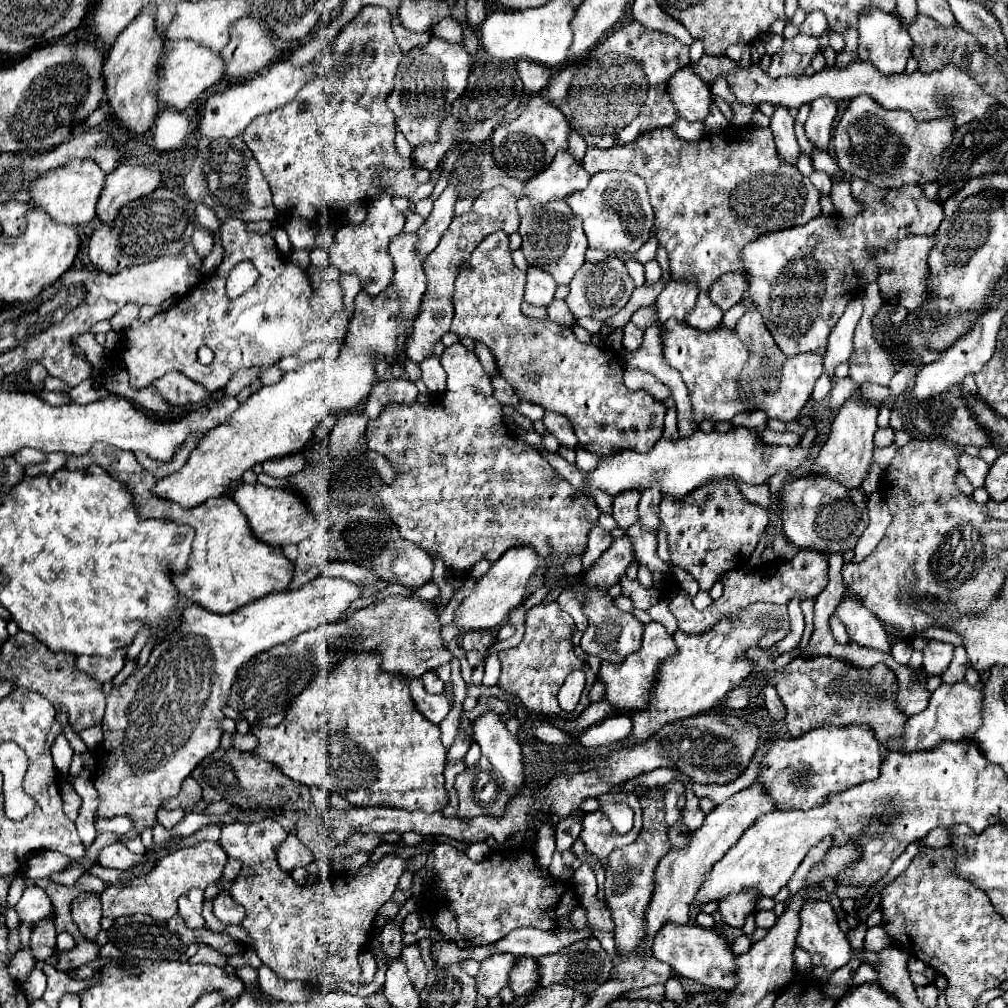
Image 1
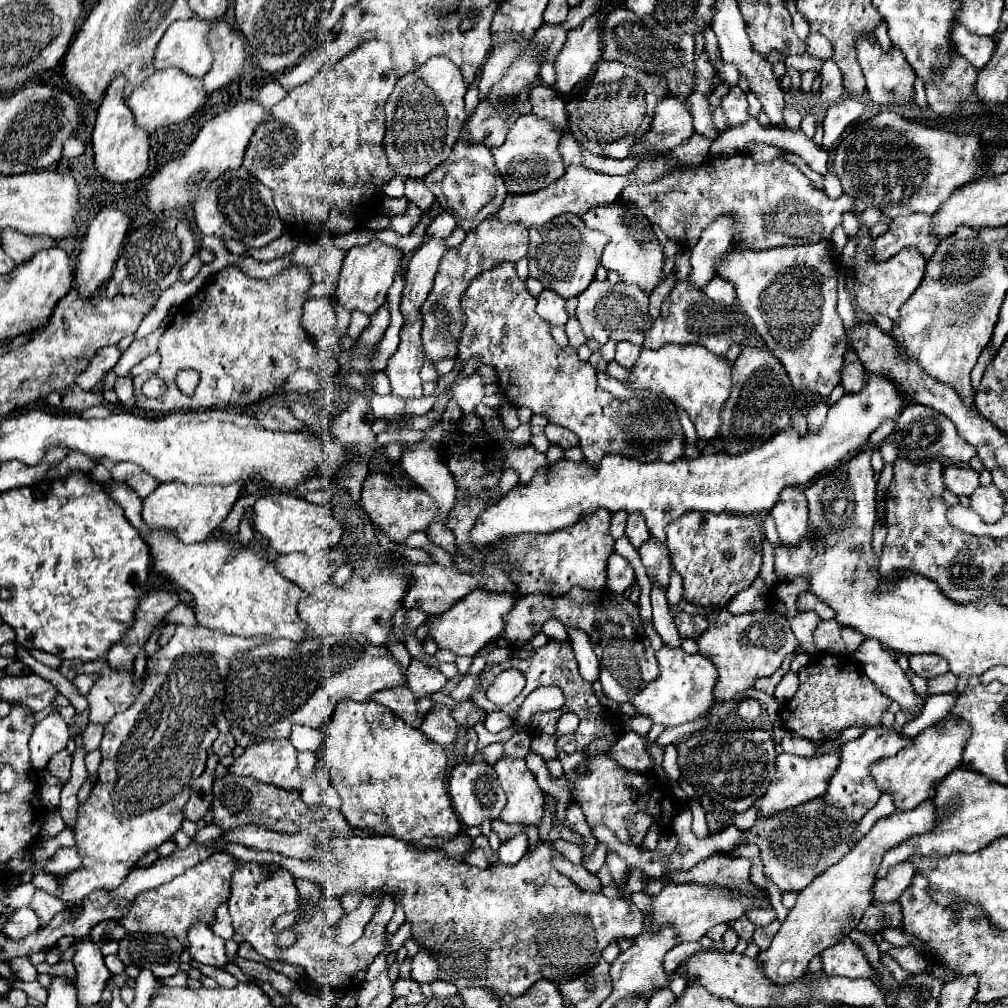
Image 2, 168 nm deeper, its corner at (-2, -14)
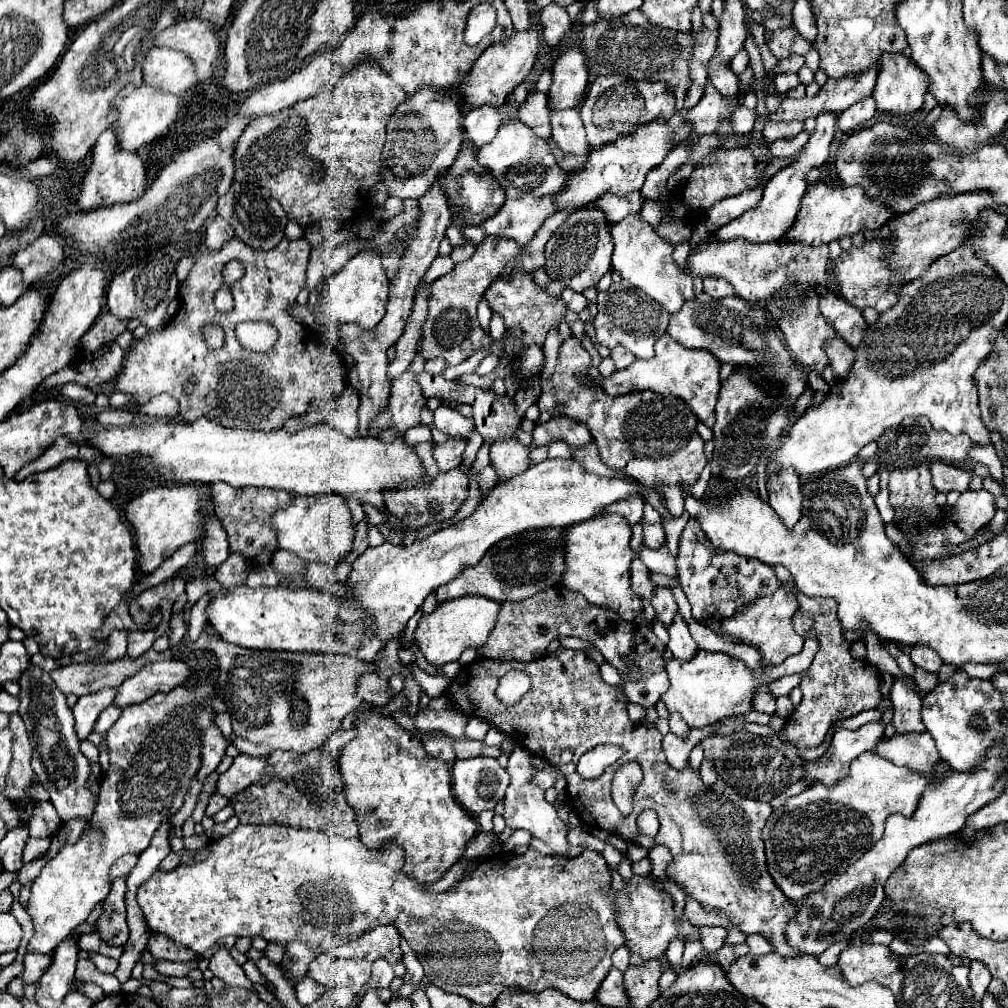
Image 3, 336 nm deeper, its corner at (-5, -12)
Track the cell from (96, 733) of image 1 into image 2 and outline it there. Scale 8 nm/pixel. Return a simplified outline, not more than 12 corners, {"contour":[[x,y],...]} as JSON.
{"contour":[[90,723],[82,735],[90,753],[100,747],[104,727]]}

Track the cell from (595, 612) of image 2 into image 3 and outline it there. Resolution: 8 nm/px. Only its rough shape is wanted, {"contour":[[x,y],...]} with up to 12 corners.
{"contour":[[563,585],[503,603],[485,657],[533,661],[559,635],[593,643],[643,707],[669,689],[641,613]]}

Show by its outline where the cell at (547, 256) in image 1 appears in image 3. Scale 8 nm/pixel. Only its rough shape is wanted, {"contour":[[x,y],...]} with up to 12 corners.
{"contour":[[575,211],[545,245],[545,271],[577,293],[611,269],[609,221]]}

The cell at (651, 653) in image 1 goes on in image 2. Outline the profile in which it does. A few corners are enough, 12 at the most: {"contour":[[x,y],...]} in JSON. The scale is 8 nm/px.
{"contour":[[684,649],[656,653],[660,677],[632,705],[664,727],[716,703],[714,663]]}

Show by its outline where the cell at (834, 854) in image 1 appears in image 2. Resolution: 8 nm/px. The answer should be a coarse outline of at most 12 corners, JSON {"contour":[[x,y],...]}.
{"contour":[[932,799],[876,821],[798,893],[758,955],[778,985],[854,931],[884,853],[932,831]]}

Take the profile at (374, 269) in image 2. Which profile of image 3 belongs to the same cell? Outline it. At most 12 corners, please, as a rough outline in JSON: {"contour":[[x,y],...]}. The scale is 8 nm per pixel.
{"contour":[[359,251],[323,283],[327,323],[373,329],[389,281],[377,251]]}

